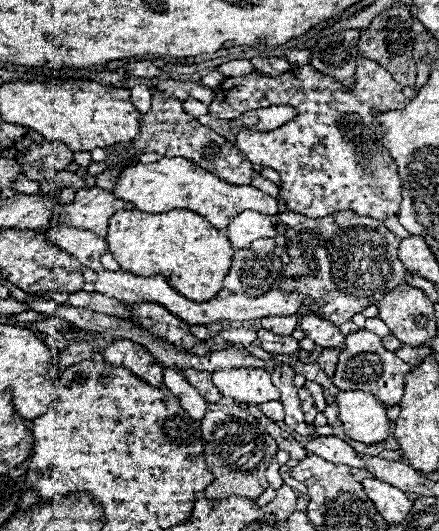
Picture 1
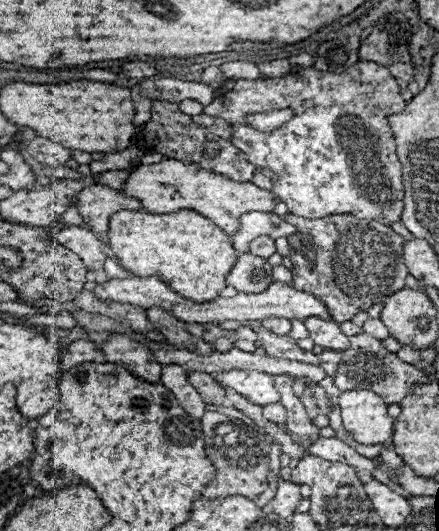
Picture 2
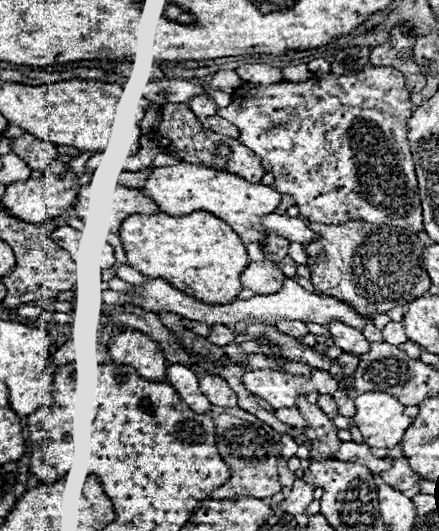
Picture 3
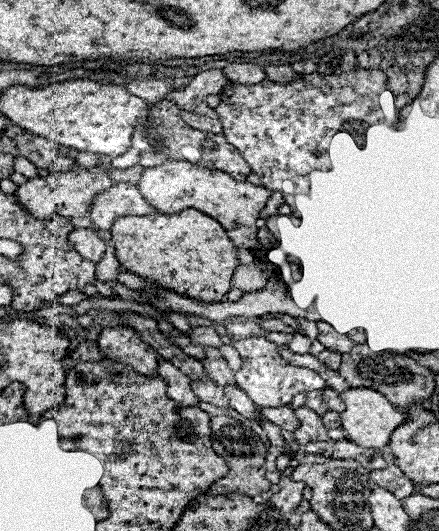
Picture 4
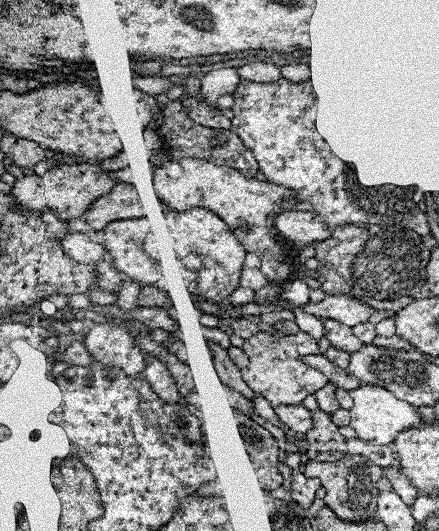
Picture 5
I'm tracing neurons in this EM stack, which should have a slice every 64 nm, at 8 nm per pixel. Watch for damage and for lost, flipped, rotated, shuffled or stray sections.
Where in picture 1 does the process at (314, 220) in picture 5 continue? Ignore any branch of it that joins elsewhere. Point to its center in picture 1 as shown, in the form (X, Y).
(250, 225)

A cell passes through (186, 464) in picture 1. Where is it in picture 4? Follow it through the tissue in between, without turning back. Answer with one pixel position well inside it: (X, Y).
(152, 457)

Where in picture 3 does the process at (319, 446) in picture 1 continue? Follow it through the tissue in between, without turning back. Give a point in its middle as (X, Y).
(350, 452)

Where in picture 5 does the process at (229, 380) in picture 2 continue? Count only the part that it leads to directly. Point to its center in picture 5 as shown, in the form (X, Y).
(276, 372)

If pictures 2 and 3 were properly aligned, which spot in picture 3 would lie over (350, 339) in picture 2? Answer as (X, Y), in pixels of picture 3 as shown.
(368, 342)

